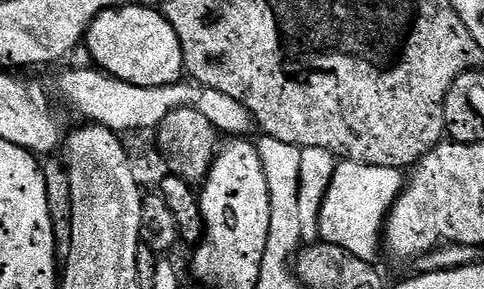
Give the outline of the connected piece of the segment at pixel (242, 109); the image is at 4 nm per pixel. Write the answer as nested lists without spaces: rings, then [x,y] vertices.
[[[78,68],[68,71],[60,80],[60,90],[67,102],[82,116],[83,119],[102,125],[118,134],[125,134],[130,130],[149,130],[159,127],[159,124],[165,120],[166,114],[172,113],[180,108],[193,108],[197,105],[202,114],[206,114],[206,118],[210,118],[212,125],[216,127],[217,133],[223,134],[228,138],[244,138],[249,135],[248,131],[253,131],[254,121],[252,115],[246,110],[246,106],[242,106],[242,102],[234,102],[234,98],[230,98],[226,94],[222,94],[216,88],[205,88],[199,94],[200,101],[196,101],[197,87],[190,82],[177,82],[175,84],[167,84],[162,87],[138,87],[130,83],[124,83],[121,80],[114,79],[106,72],[96,68]]]

